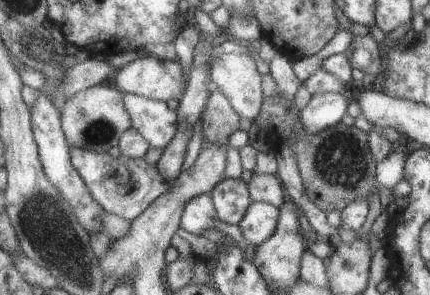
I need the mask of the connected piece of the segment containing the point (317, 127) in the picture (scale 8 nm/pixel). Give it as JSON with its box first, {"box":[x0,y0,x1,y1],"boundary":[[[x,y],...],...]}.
{"box":[298,93,350,133],"boundary":[[[314,93],[306,107],[299,111],[298,119],[306,133],[318,133],[336,125],[346,113],[350,95],[345,93]]]}

